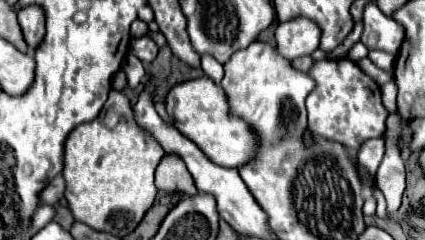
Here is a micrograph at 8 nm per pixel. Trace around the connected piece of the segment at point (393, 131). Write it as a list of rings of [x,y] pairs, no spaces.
[[[397,112],[390,114],[386,120],[386,151],[379,171],[377,171],[377,187],[387,199],[387,213],[395,217],[397,209],[401,207],[401,197],[405,189],[405,161],[401,159],[401,151],[397,147],[401,140],[401,123]]]

